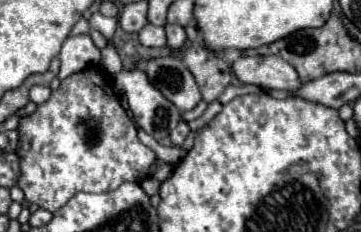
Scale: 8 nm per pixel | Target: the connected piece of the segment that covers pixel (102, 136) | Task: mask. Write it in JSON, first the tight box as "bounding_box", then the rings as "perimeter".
{"bounding_box":[18,66,156,212],"perimeter":[[[98,66],[64,78],[50,100],[18,124],[18,188],[30,204],[56,212],[78,192],[110,192],[124,182],[148,176],[156,154],[138,140],[138,130],[112,90],[110,76]]]}

